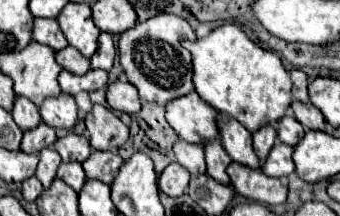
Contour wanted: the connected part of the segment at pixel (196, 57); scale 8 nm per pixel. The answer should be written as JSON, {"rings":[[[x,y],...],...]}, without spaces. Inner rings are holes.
{"rings":[[[225,23],[197,41],[185,41],[185,49],[193,55],[193,83],[203,101],[219,113],[235,117],[247,131],[255,133],[263,125],[277,123],[289,109],[291,77],[277,53],[255,45],[237,25]]]}

